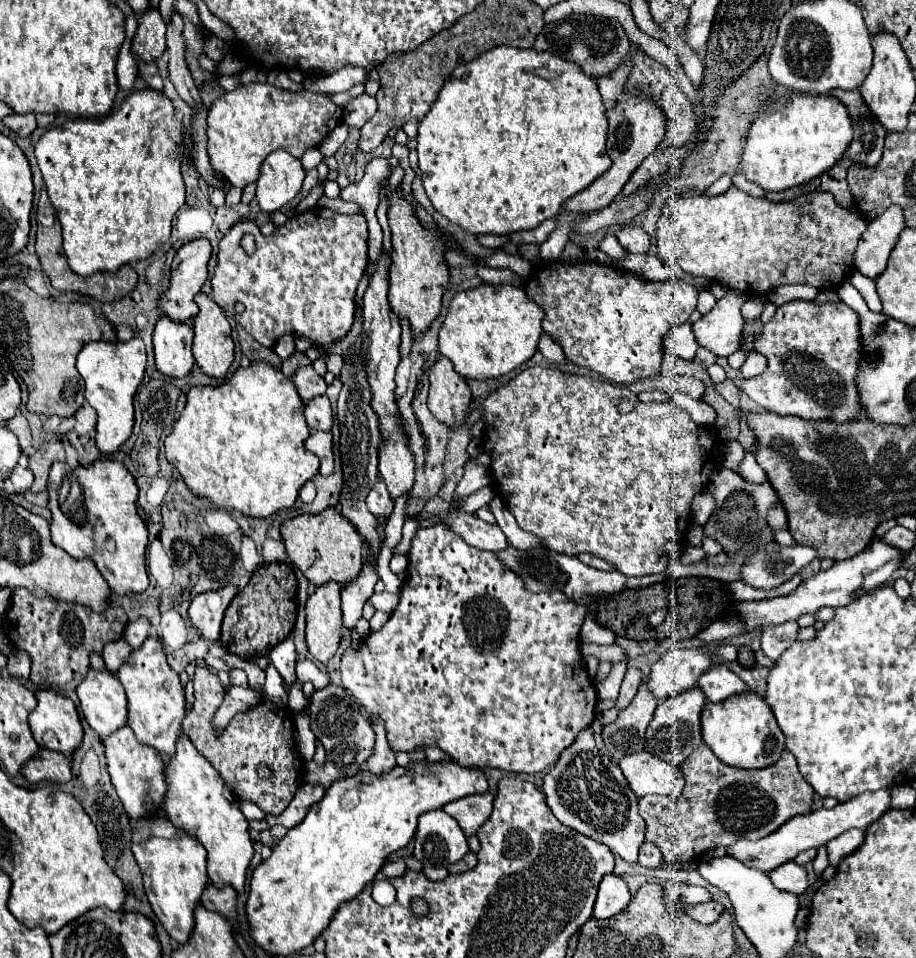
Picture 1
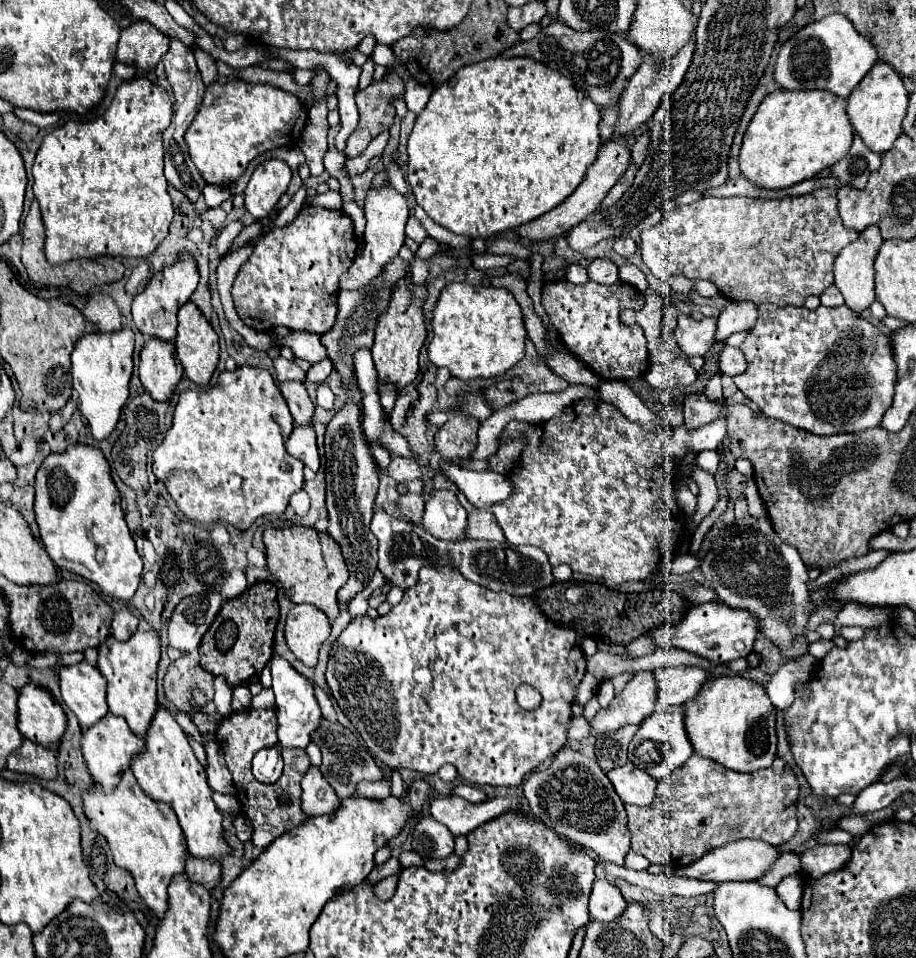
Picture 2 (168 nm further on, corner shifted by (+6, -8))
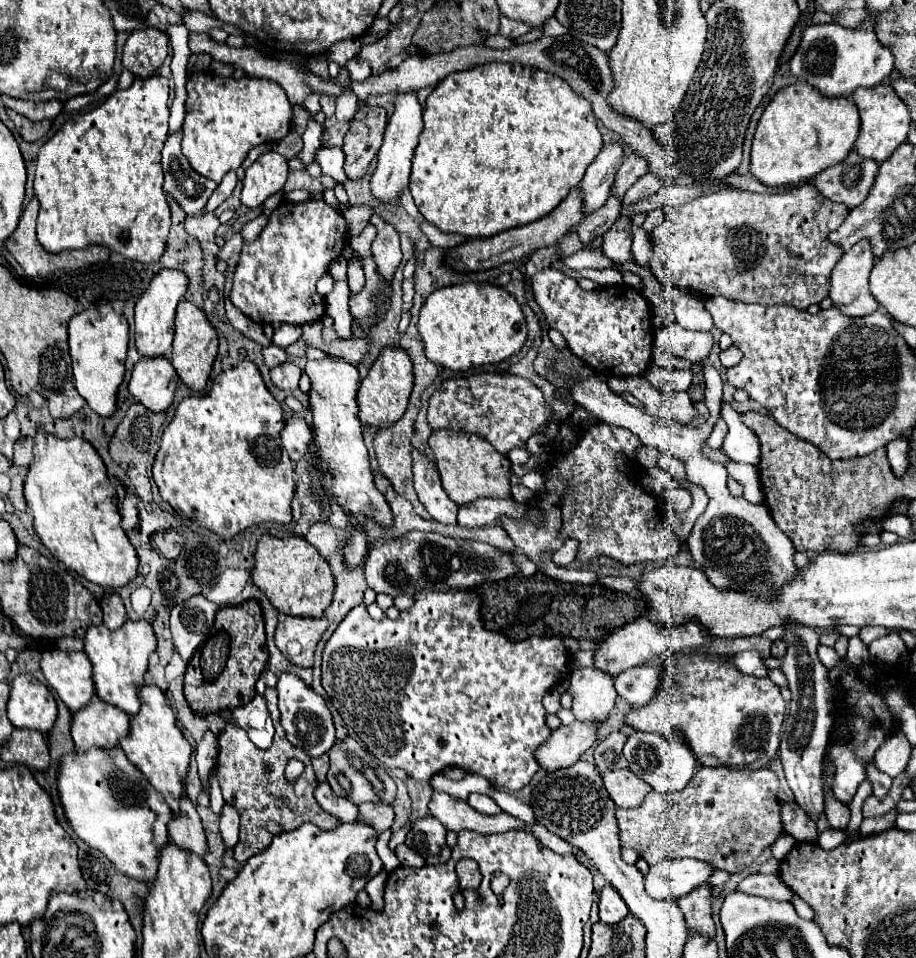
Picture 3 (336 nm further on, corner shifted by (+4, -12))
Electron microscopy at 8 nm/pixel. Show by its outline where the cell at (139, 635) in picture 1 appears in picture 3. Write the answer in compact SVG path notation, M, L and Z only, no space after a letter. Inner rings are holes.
M119 594L103 596L99 602L101 602L101 610L103 610L103 624L109 630L117 630L119 626L123 626L123 622L127 620L127 614L125 614Z

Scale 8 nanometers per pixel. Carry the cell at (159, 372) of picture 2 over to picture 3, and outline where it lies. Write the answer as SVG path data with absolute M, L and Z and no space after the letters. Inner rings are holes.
M141 358L133 366L129 394L151 412L165 412L175 396L179 376L167 358Z

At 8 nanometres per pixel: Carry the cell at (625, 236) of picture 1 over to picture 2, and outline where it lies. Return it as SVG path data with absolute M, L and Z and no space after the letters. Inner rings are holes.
M619 238L619 240L613 244L613 250L615 250L619 256L629 258L629 256L637 250L637 246L635 246L635 242L633 242L631 238Z

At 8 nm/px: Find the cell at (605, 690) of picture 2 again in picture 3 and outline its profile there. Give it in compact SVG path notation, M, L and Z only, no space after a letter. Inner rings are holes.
M591 666L591 668L575 668L569 680L571 680L569 692L573 696L571 712L575 720L587 726L607 722L617 698L611 676Z

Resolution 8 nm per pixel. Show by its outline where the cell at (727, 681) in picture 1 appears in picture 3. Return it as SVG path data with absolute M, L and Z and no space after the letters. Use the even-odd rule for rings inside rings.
M645 664L613 676L613 686L617 694L625 698L633 708L649 704L659 684L661 684L661 670Z

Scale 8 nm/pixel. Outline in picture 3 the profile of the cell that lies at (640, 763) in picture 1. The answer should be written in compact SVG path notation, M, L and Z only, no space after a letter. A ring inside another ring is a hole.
M609 770L601 774L603 786L607 788L611 800L619 808L633 808L639 806L647 792L651 792L649 784L637 778L633 772L625 770Z

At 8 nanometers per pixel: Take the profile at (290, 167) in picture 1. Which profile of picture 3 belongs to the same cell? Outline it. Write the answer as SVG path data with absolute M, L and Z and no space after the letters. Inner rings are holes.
M269 150L263 152L247 170L241 188L241 204L247 208L261 206L271 194L281 190L287 180L287 160Z

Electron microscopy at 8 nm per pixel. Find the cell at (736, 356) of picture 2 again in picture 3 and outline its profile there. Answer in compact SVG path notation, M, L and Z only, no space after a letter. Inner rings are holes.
M731 346L731 348L727 348L727 350L721 350L721 364L725 366L725 368L731 368L731 366L735 366L735 364L739 364L739 360L741 360L741 350L739 348L735 348L735 346Z

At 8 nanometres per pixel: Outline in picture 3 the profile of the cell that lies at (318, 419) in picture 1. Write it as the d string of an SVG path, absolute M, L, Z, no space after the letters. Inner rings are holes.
M287 360L283 362L281 366L275 366L271 368L271 380L277 388L285 390L285 392L291 392L291 390L297 390L297 384L299 384L299 378L301 378L301 370L295 362Z

